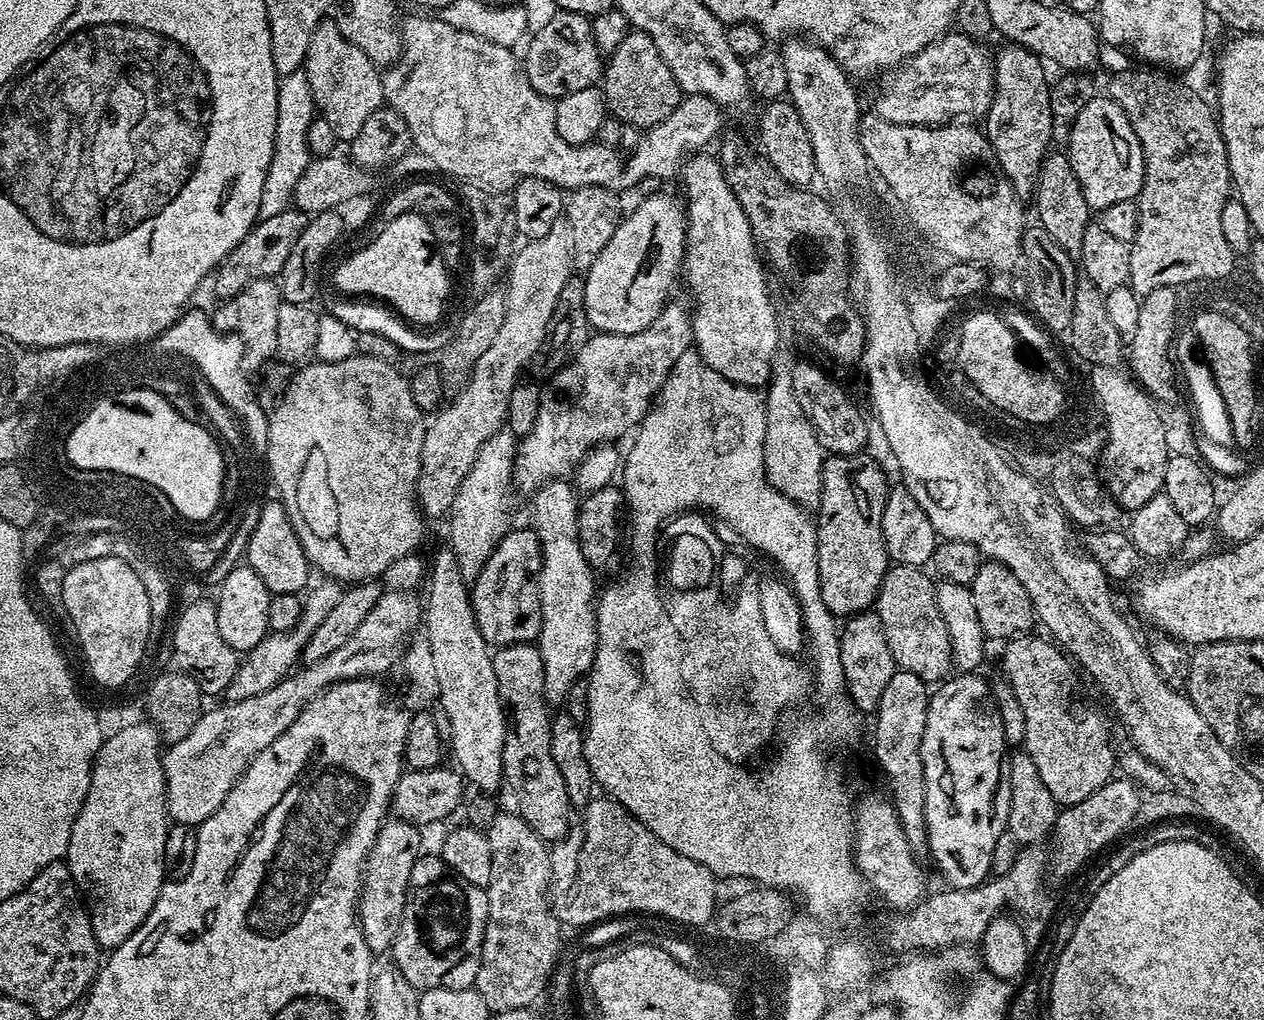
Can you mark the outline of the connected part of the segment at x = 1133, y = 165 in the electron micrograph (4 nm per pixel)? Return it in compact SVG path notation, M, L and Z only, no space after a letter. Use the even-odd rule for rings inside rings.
M1096 94L1082 107L1073 122L1066 155L1092 210L1139 197L1144 185L1144 151L1130 118L1126 118L1126 110L1107 95Z

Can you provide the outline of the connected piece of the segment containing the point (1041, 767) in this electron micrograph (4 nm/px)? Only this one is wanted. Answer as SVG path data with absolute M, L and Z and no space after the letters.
M1036 635L1013 636L1003 645L1002 676L1010 682L1014 695L1018 697L1018 703L1022 706L1022 714L1026 714L1026 738L1022 745L1023 751L1027 752L1030 758L1034 758L1034 766L1038 766L1038 774L1042 782L1046 782L1046 790L1050 790L1057 805L1077 804L1082 802L1082 798L1090 798L1094 790L1098 790L1113 779L1118 768L1118 752L1112 749L1112 736L1108 733L1108 724L1104 721L1103 714L1098 709L1076 700L1077 669L1073 661L1051 639Z

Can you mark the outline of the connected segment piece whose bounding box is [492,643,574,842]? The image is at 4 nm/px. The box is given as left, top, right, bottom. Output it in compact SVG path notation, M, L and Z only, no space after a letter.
M535 643L506 644L492 652L492 660L497 692L507 717L503 779L512 787L518 813L534 834L545 842L563 841L569 835L568 815L573 815L574 809L550 750L552 721L543 688L542 655Z

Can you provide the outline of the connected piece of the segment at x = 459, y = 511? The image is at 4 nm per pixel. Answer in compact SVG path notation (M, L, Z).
M507 426L497 429L486 442L466 478L462 478L462 486L458 486L458 494L454 494L452 511L447 517L448 536L451 548L457 555L458 567L462 578L468 586L482 574L486 562L492 557L498 542L510 530L508 524L508 495L514 492L512 470L516 461L518 437Z

